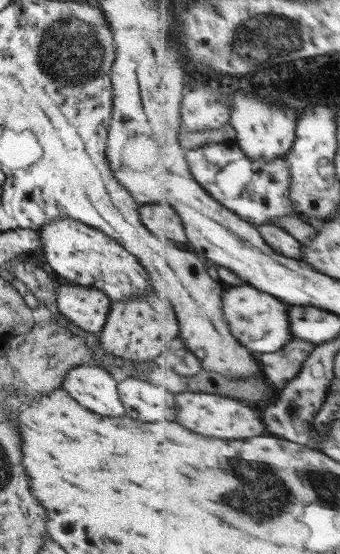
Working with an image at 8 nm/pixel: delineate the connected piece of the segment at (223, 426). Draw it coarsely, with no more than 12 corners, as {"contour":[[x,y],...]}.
{"contour":[[181,393],[177,423],[207,437],[249,439],[267,429],[233,399]]}

